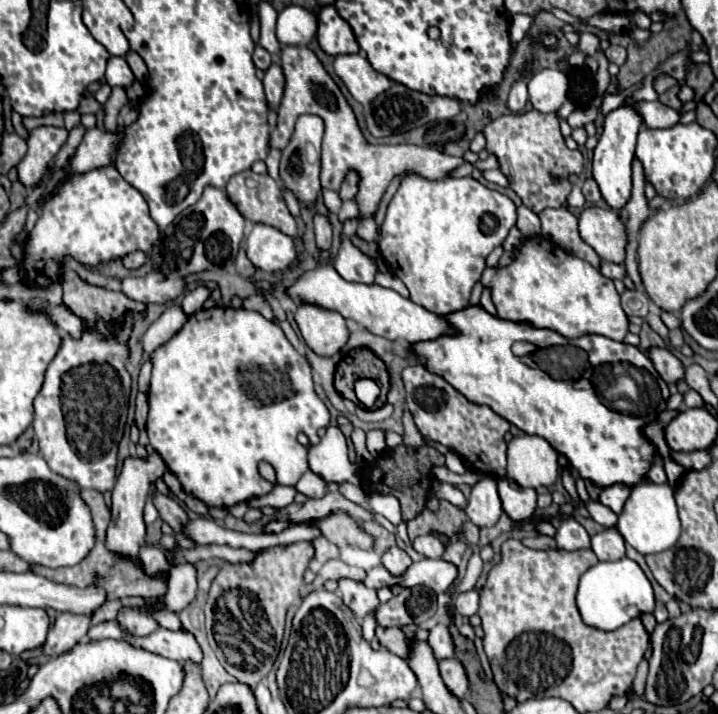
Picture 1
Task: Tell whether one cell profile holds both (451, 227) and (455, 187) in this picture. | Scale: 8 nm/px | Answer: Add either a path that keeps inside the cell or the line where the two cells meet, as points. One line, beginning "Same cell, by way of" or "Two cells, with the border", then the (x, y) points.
Same cell, by way of (451, 207)

